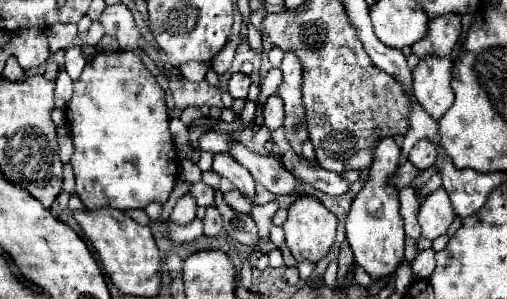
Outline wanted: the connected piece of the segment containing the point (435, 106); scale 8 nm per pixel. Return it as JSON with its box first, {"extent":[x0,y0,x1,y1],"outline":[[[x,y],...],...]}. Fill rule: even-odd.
{"extent":[413,56,453,120],"outline":[[[425,56],[413,70],[413,92],[425,112],[439,120],[453,104],[451,60],[447,57]]]}

